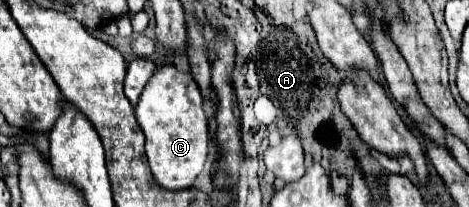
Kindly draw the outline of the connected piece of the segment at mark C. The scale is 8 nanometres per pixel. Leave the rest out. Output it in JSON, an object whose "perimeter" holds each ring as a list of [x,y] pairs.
{"perimeter":[[[164,65],[160,67],[148,85],[144,87],[140,101],[136,105],[136,119],[146,135],[146,157],[148,165],[152,169],[152,175],[156,183],[168,191],[180,191],[194,187],[196,177],[202,173],[206,157],[208,157],[208,145],[210,145],[210,135],[208,135],[208,121],[202,111],[202,95],[200,89],[192,77],[192,73],[180,71],[174,65]]]}

